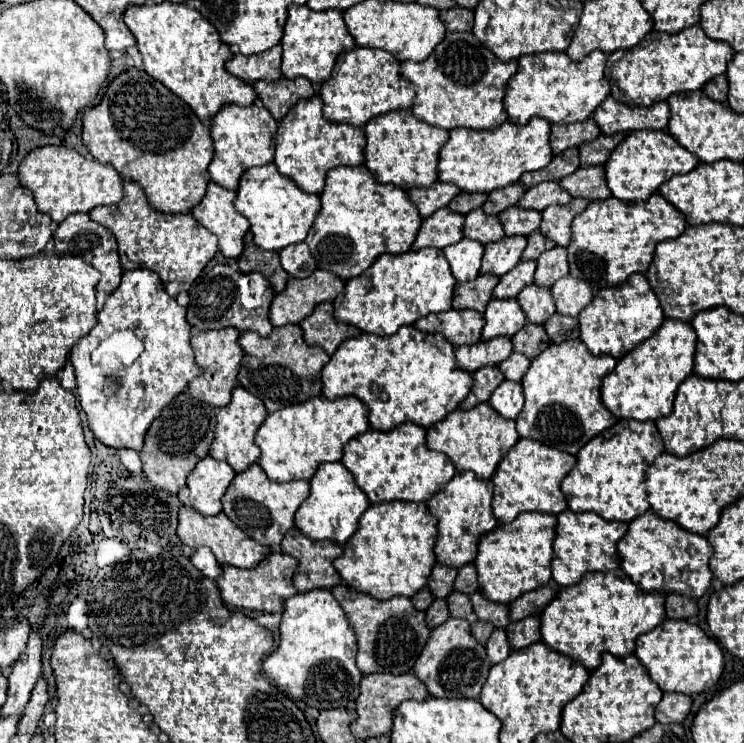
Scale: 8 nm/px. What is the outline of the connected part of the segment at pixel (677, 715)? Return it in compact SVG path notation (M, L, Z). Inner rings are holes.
M666 692L656 708L656 720L662 724L672 724L672 722L682 722L688 712L690 712L692 700L686 694L670 694Z

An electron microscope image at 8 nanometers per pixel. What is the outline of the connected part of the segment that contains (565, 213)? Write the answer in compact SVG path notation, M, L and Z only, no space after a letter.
M574 198L570 204L554 204L542 210L542 224L540 232L550 238L556 246L566 246L570 242L570 224L578 212L582 212L588 206L588 200Z

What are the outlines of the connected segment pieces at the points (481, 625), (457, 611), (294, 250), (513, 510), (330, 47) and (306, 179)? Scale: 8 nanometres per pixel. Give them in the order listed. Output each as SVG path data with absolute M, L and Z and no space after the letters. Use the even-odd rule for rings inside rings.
M476 622L476 624L472 626L472 634L476 636L476 640L478 640L480 644L486 644L486 640L488 640L490 634L492 634L492 630L494 630L494 626L488 624L488 622Z
M450 592L446 602L448 602L450 616L454 616L454 618L470 618L472 616L472 604L470 604L470 598L466 594Z
M298 242L298 244L290 244L290 246L282 248L280 250L280 262L282 262L282 268L292 278L306 278L316 268L316 262L310 256L306 242Z
M520 438L508 454L498 464L492 484L494 484L494 500L492 512L500 524L512 522L520 512L546 512L558 514L568 508L566 496L560 490L562 478L574 468L576 458L568 452L560 452L556 448L544 446L530 438Z
M292 4L288 8L288 20L282 36L282 74L286 78L310 78L314 84L330 78L330 70L338 54L356 48L354 38L350 36L340 10L310 10L308 6Z
M312 96L310 100L300 100L290 112L280 120L276 134L276 158L274 164L278 172L292 182L302 192L320 194L324 188L326 172L334 166L358 166L364 162L364 130L350 124L330 122L322 116L322 100Z

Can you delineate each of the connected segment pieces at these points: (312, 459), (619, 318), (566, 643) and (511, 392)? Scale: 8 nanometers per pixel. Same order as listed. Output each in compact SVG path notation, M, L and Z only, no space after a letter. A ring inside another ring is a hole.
M324 396L310 398L302 404L282 408L266 416L256 432L260 448L258 464L272 482L310 480L322 462L338 462L348 440L368 430L368 408L354 396L326 400Z
M632 274L622 286L600 290L594 300L580 312L580 340L592 354L610 354L616 360L650 338L664 322L662 308L648 280L642 274Z
M590 572L582 576L578 584L566 586L558 590L558 596L540 612L540 634L542 642L556 652L572 656L586 670L594 670L600 666L602 654L610 652L614 656L628 656L634 652L634 642L640 634L658 626L666 618L664 614L664 594L662 592L644 592L636 586L626 572Z
M504 380L496 390L494 394L490 396L488 404L502 416L502 418L508 418L508 420L514 420L522 406L524 406L524 396L522 396L522 386L520 382L510 382L510 380Z

